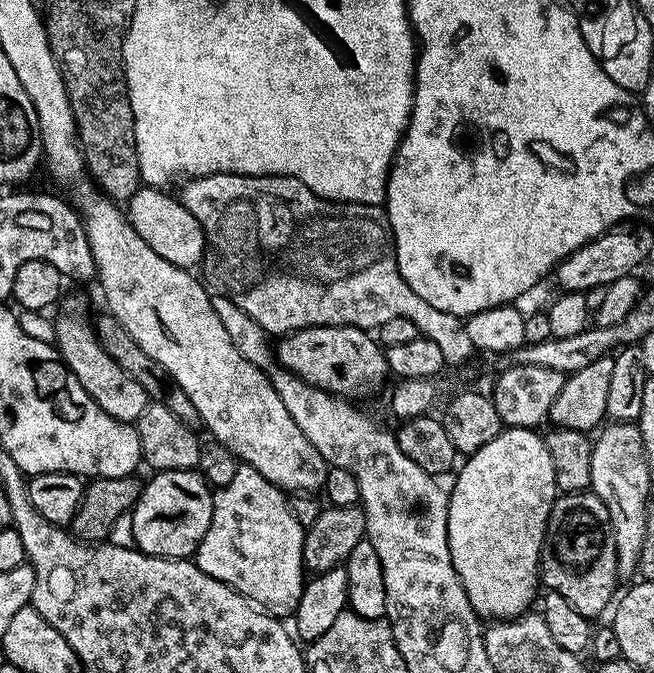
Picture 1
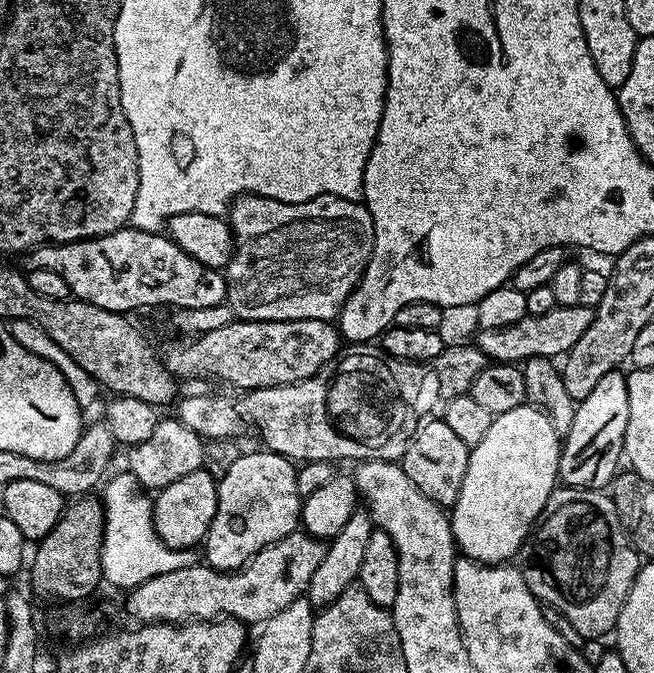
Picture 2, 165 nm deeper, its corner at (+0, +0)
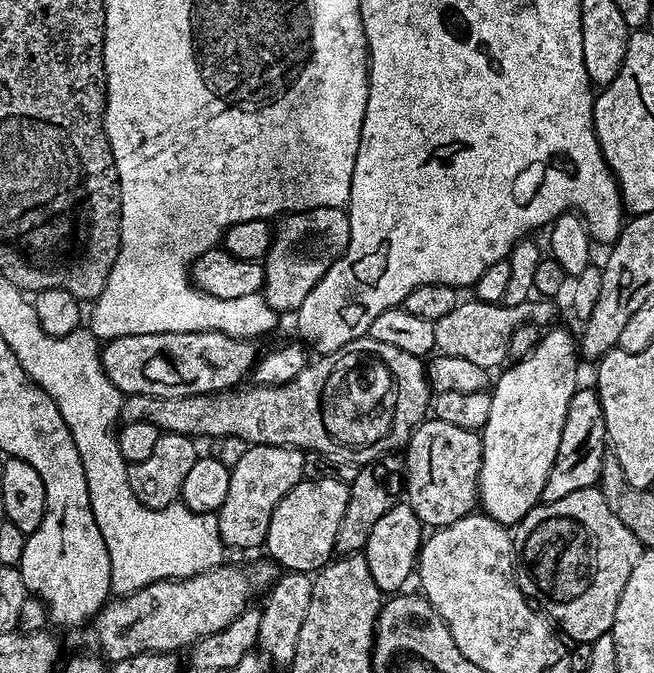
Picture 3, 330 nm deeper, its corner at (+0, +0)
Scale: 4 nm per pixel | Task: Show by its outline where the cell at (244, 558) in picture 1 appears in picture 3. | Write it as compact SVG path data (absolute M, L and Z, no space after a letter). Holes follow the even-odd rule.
M254 444L249 446L246 454L230 472L230 490L226 500L222 502L218 518L218 530L222 542L232 548L260 548L270 528L270 518L274 514L274 506L300 480L305 479L305 453L299 448L283 448L273 444Z

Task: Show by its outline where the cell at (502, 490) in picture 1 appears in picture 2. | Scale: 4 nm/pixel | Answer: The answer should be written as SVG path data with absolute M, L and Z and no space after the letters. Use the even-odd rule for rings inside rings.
M525 402L514 410L506 410L501 416L493 416L490 430L486 430L482 442L471 445L466 478L456 503L450 508L452 539L467 559L477 564L495 566L511 561L511 556L523 549L540 511L558 486L561 447L562 436L552 425L552 419L531 403Z

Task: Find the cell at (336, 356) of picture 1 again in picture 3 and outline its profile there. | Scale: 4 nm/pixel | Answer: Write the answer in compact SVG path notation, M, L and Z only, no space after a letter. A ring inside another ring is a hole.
M163 332L162 334L134 334L107 341L100 354L100 364L106 378L118 386L125 397L152 395L162 398L207 396L209 392L222 392L239 385L244 375L253 371L258 351L251 339L227 336L221 332Z

